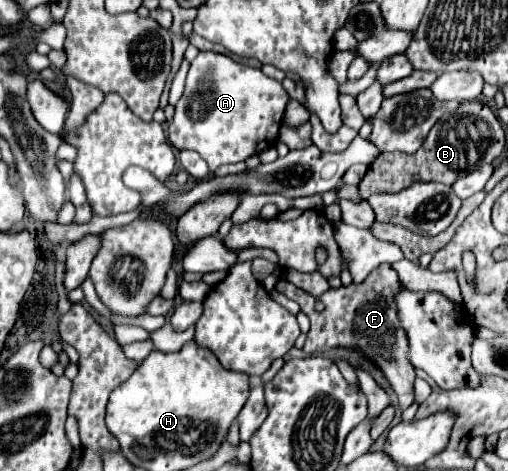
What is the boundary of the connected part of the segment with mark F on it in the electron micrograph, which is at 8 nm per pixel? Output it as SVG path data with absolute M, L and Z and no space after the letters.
M385 263L373 269L363 283L353 283L347 287L343 285L339 289L329 289L327 293L323 293L321 301L325 303L325 309L321 313L315 311L315 297L295 287L287 279L279 279L275 289L285 297L297 301L301 305L301 311L311 321L311 329L303 345L303 351L307 355L325 353L333 347L361 349L389 379L391 389L399 397L399 407L407 409L415 401L415 369L411 367L411 363L407 363L407 335L403 335L403 329L399 327L399 317L395 315L395 287L401 287L397 273Z

